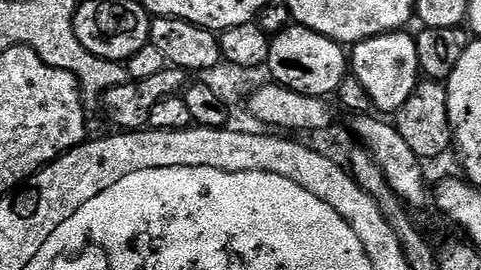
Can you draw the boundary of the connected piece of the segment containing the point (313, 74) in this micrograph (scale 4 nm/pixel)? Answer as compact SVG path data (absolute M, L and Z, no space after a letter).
M291 26L271 36L270 57L266 64L266 71L272 74L269 76L294 93L335 96L342 81L350 75L350 55L345 44L336 43L322 33L314 33L309 27Z

